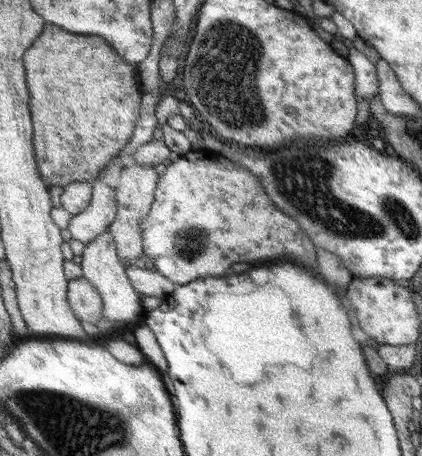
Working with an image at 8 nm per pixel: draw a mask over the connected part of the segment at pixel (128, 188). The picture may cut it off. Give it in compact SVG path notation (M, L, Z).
M132 165L123 169L119 183L114 187L118 203L117 215L108 227L116 240L116 249L120 251L121 261L131 261L143 257L143 238L141 238L141 221L151 211L152 204L156 201L156 185L160 177L155 167L141 167Z

